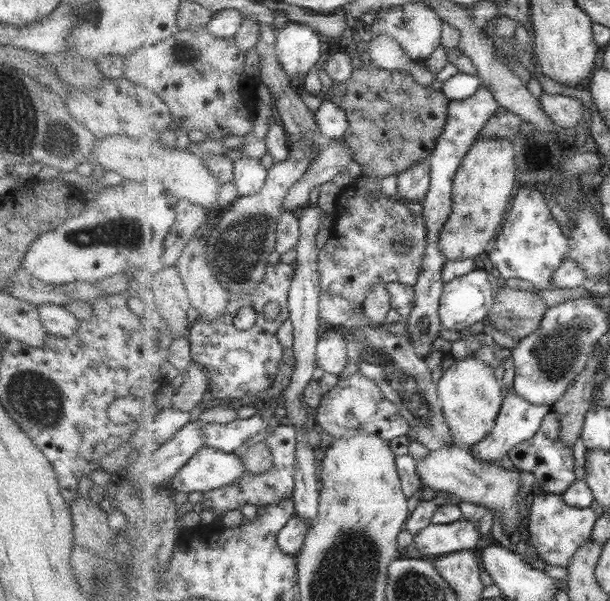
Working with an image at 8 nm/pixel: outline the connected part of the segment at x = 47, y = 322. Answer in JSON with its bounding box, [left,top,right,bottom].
[38,304,79,338]

